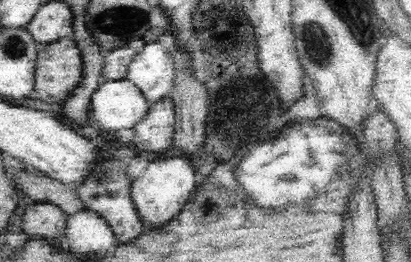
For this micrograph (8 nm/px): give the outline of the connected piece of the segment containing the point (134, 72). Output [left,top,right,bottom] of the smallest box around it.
[127,41,174,103]

